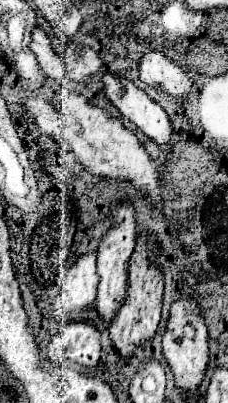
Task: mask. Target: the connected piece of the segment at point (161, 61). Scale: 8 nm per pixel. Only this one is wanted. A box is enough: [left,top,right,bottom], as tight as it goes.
[141,52,191,98]

